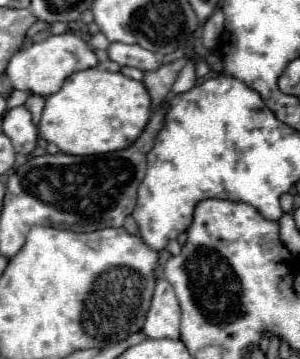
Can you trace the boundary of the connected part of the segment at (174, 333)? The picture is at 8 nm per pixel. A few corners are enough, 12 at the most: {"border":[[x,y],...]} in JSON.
{"border":[[159,280],[143,332],[179,338],[181,308]]}

